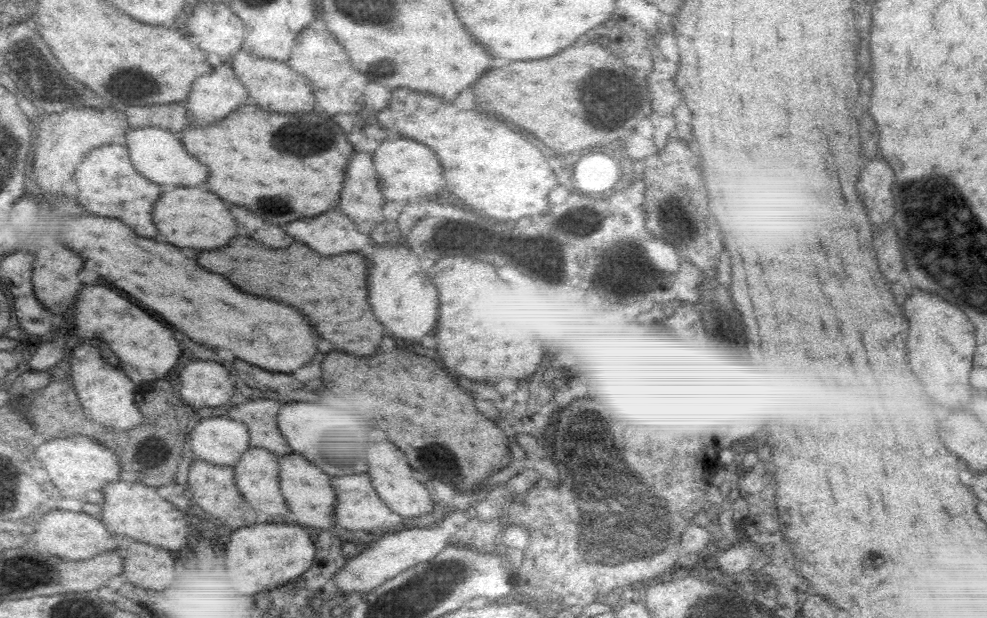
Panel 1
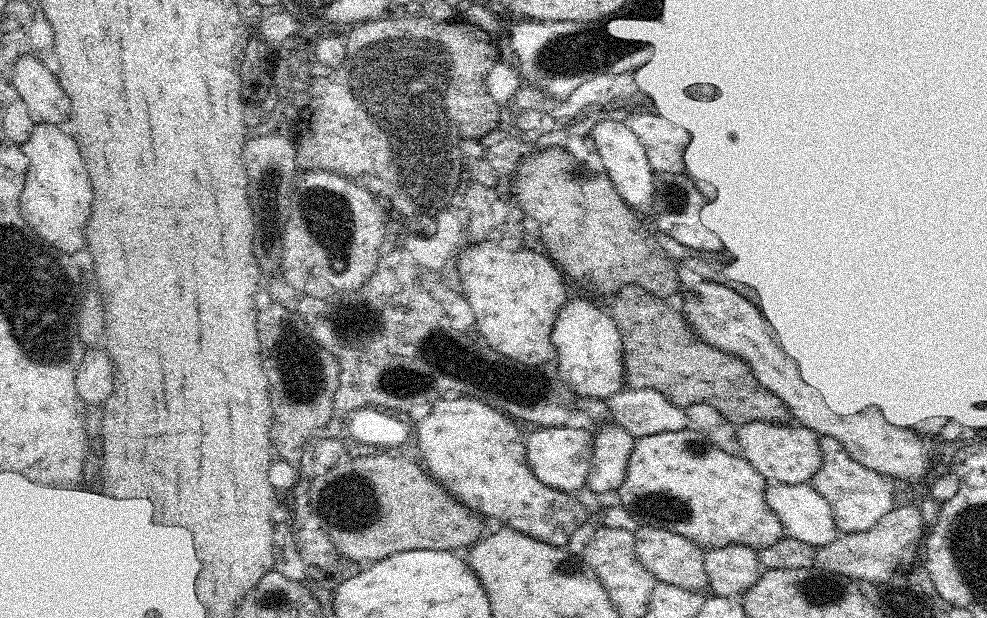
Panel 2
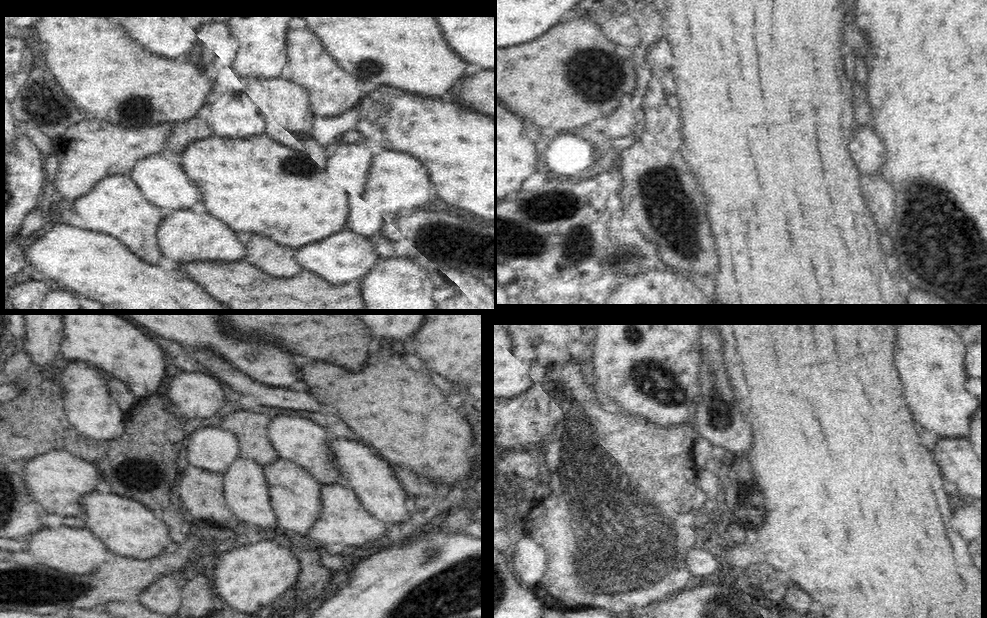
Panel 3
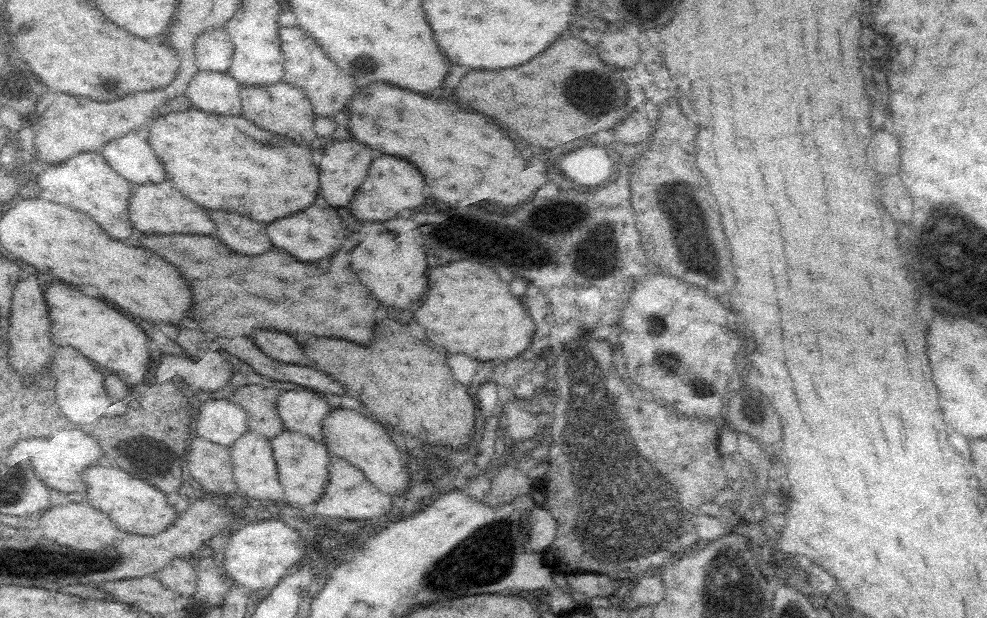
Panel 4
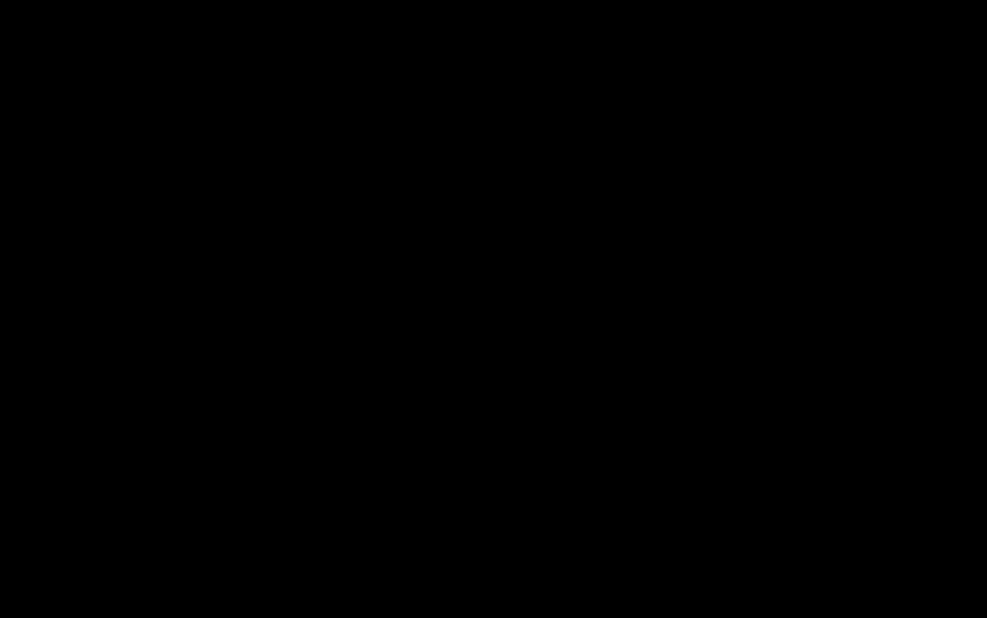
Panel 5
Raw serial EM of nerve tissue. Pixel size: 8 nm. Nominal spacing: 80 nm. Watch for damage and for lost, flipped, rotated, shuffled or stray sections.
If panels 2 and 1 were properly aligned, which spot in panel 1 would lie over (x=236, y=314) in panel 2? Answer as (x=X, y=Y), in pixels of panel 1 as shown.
(x=747, y=263)

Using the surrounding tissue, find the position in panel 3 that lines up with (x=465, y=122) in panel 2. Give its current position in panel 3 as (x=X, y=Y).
(x=556, y=516)

